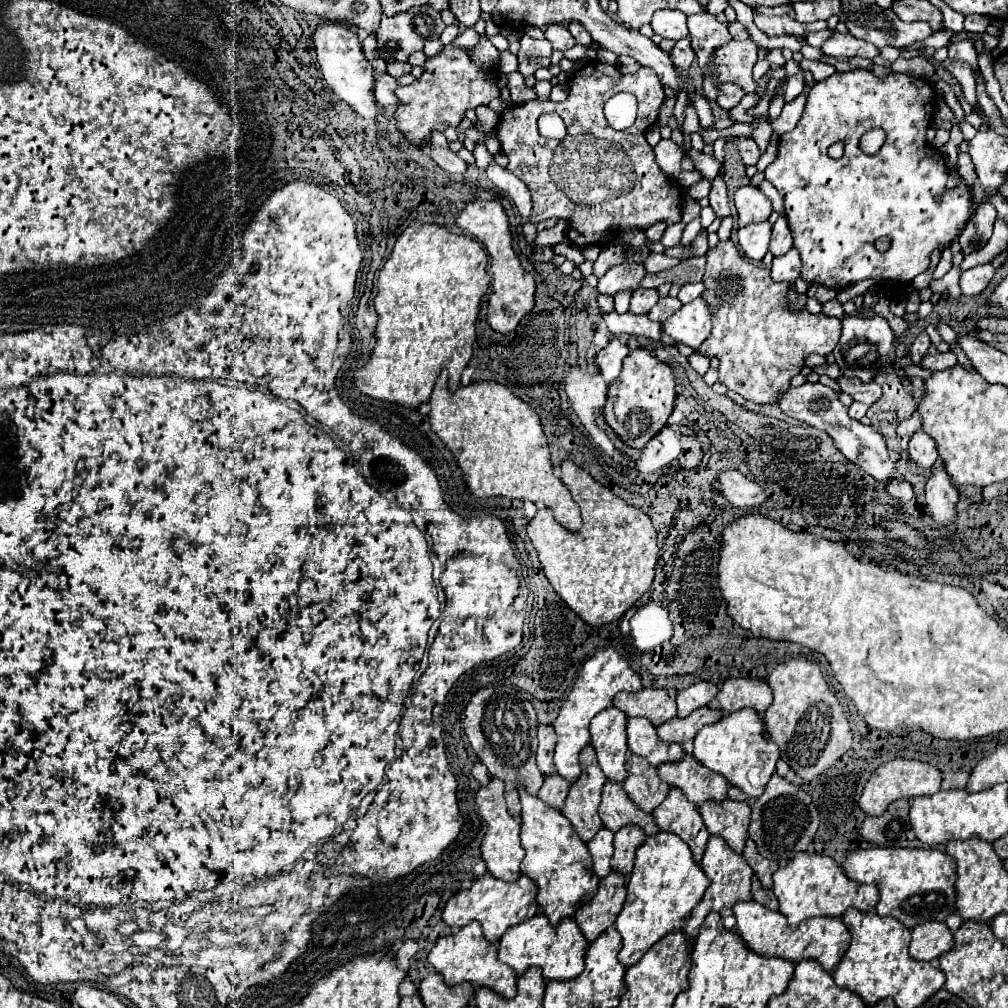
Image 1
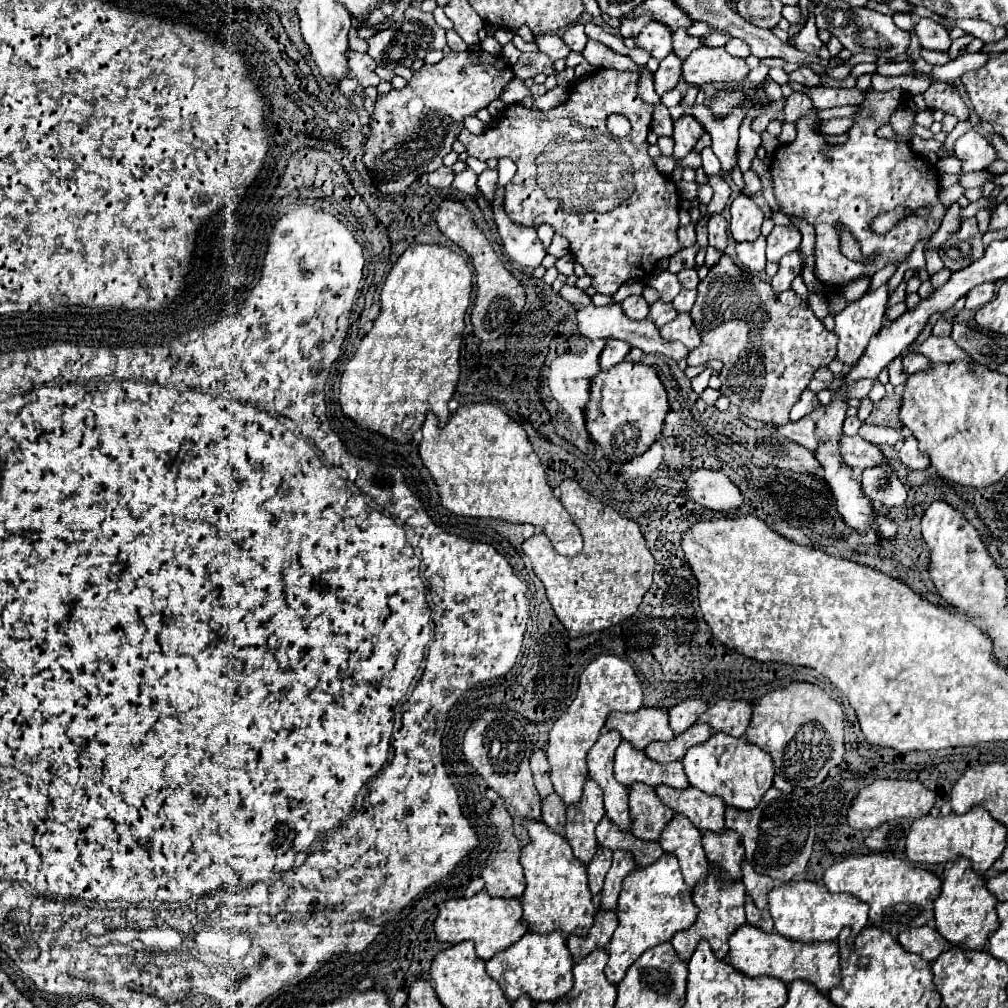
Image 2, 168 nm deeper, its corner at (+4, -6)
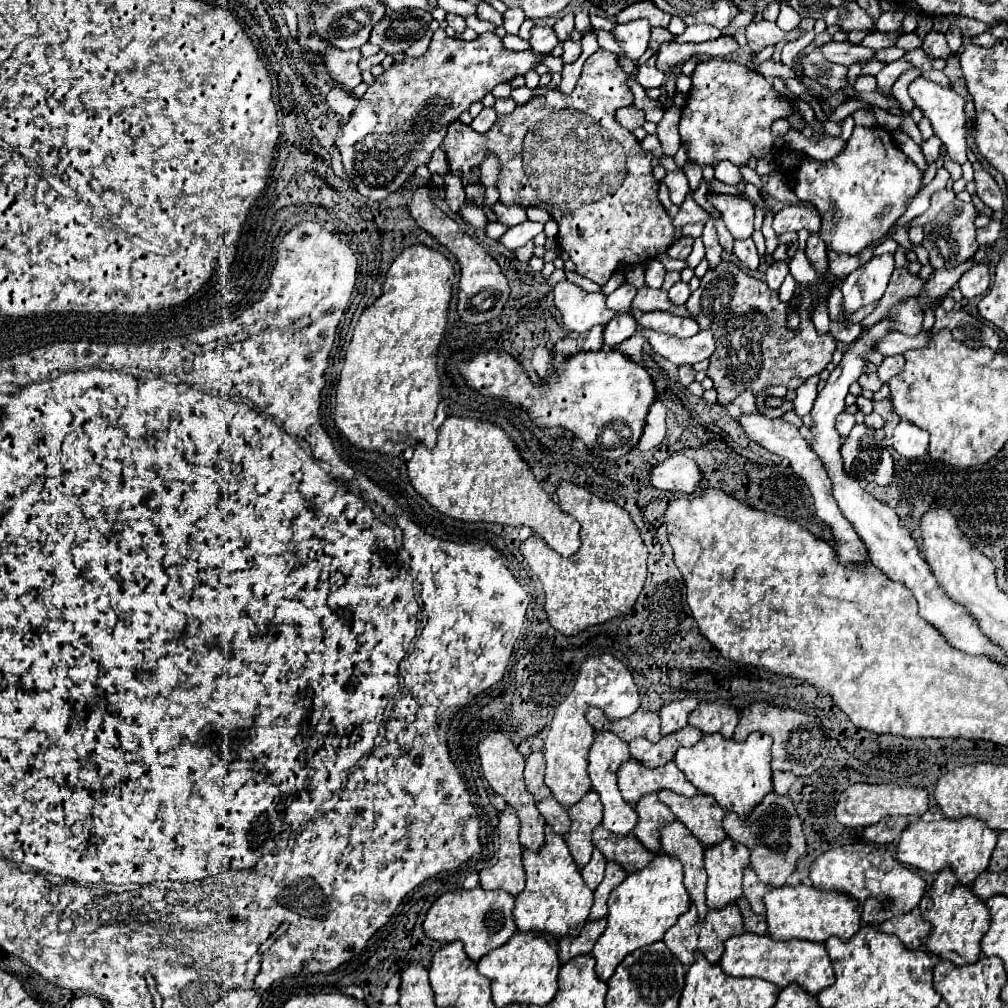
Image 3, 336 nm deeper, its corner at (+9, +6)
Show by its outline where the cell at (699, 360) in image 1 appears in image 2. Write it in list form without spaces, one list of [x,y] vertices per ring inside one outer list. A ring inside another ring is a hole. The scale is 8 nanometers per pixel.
[[[708,366],[702,374],[698,374],[696,378],[692,378],[692,390],[694,390],[696,394],[702,394],[702,392],[708,388],[708,380],[710,380],[710,376],[712,376],[712,368]]]

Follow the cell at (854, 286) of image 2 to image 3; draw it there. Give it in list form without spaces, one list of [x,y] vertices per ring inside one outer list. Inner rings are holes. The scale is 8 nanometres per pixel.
[[[893,226],[877,244],[873,244],[873,246],[867,246],[865,250],[861,250],[857,256],[847,256],[847,254],[837,254],[837,252],[833,252],[833,250],[829,250],[827,252],[827,256],[829,256],[829,270],[831,270],[831,274],[835,276],[835,278],[839,278],[839,280],[843,280],[847,274],[851,274],[853,270],[857,270],[859,266],[863,266],[865,262],[869,262],[871,260],[871,256],[873,256],[873,250],[879,246],[879,244],[883,244],[885,240],[889,240],[893,234],[895,234],[895,230],[897,230],[897,226]]]

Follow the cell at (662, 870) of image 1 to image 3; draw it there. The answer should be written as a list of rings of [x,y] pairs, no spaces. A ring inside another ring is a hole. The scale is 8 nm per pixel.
[[[657,854],[643,870],[627,874],[627,878],[609,894],[607,930],[601,934],[593,948],[597,960],[595,972],[607,982],[617,964],[633,950],[663,940],[663,934],[677,922],[681,914],[689,910],[691,898],[683,886],[683,870],[677,858],[669,854]]]

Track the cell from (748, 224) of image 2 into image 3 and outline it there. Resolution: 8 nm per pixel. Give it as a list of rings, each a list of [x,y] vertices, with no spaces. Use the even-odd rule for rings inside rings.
[[[707,194],[706,198],[721,212],[725,226],[733,234],[733,238],[745,240],[753,234],[753,202],[731,194]]]

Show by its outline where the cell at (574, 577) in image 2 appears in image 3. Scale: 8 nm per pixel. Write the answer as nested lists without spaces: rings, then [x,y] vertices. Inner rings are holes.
[[[561,482],[555,494],[559,506],[579,520],[583,528],[583,546],[577,554],[563,558],[561,554],[555,554],[543,538],[533,534],[521,542],[519,550],[543,584],[545,610],[551,626],[561,634],[573,636],[589,626],[633,610],[645,582],[649,552],[629,512],[619,508],[615,502],[601,500],[573,482]]]

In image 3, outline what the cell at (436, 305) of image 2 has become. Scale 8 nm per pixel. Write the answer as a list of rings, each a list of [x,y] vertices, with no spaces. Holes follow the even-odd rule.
[[[413,244],[405,248],[389,266],[383,294],[361,314],[347,348],[345,364],[335,392],[335,424],[357,448],[401,456],[409,444],[423,442],[427,448],[435,446],[437,430],[431,422],[435,418],[441,388],[437,374],[437,352],[447,328],[453,278],[455,270],[449,258],[429,246]]]

